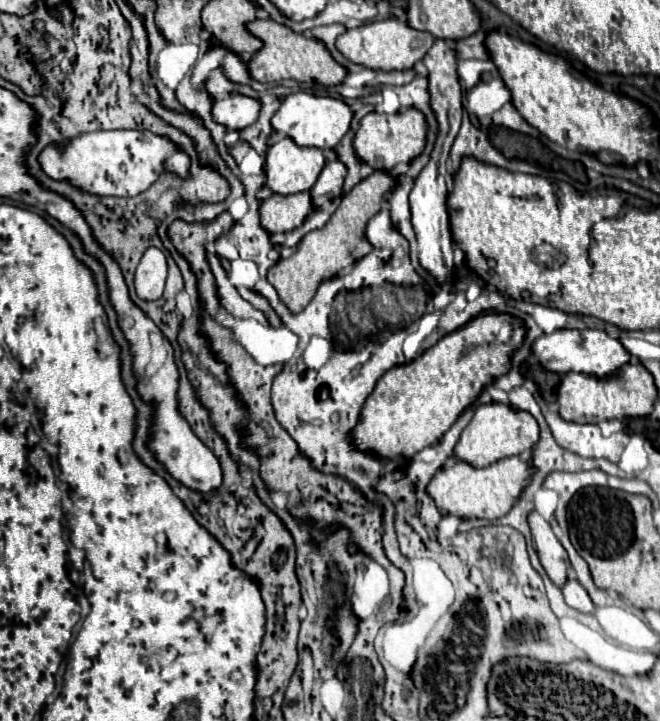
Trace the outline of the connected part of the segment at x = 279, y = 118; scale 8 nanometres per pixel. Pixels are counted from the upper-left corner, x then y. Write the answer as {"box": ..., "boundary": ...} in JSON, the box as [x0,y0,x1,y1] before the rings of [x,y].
{"box":[272,92,352,148],"boundary":[[[296,92],[282,100],[280,110],[272,118],[274,132],[288,134],[300,146],[316,146],[316,148],[336,148],[336,144],[344,138],[352,124],[352,110],[344,100],[330,96],[316,96],[308,92]]]}

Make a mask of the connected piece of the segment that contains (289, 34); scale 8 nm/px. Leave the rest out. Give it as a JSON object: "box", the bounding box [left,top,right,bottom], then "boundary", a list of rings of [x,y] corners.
{"box":[248,20,348,86],"boundary":[[[254,20],[248,24],[248,30],[264,42],[262,50],[258,50],[256,56],[248,62],[250,76],[258,82],[280,82],[286,78],[294,78],[298,82],[314,80],[326,86],[336,86],[342,84],[348,74],[348,70],[332,58],[328,46],[318,38],[298,34],[290,30],[286,24],[278,24],[274,20]]]}

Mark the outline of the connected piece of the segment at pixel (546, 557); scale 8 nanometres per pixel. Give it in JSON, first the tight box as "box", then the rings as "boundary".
{"box":[528,512,572,588],"boundary":[[[532,512],[528,520],[530,520],[530,528],[532,528],[532,544],[540,556],[540,562],[542,562],[548,578],[558,588],[564,588],[564,584],[572,572],[564,546],[558,542],[550,524],[538,512]]]}

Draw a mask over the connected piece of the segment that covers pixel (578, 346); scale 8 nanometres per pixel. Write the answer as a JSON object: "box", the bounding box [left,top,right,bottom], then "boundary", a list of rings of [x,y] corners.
{"box":[534,328,630,377],"boundary":[[[584,328],[584,330],[556,330],[554,334],[544,334],[534,342],[534,352],[540,356],[540,362],[546,370],[566,374],[566,372],[586,372],[606,377],[624,364],[630,362],[628,350],[620,340],[610,338],[604,330]]]}

